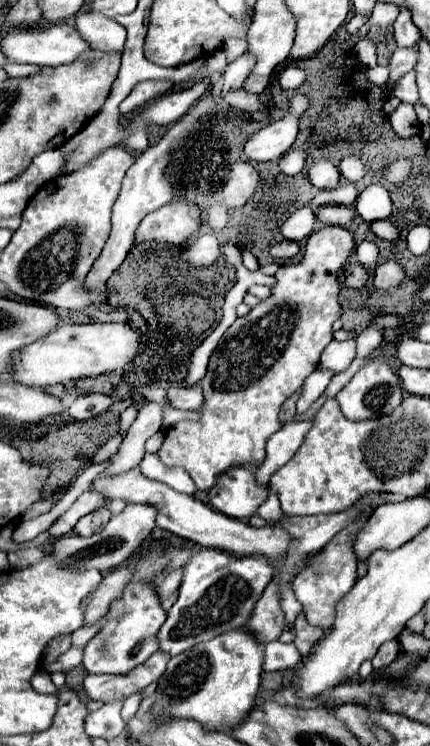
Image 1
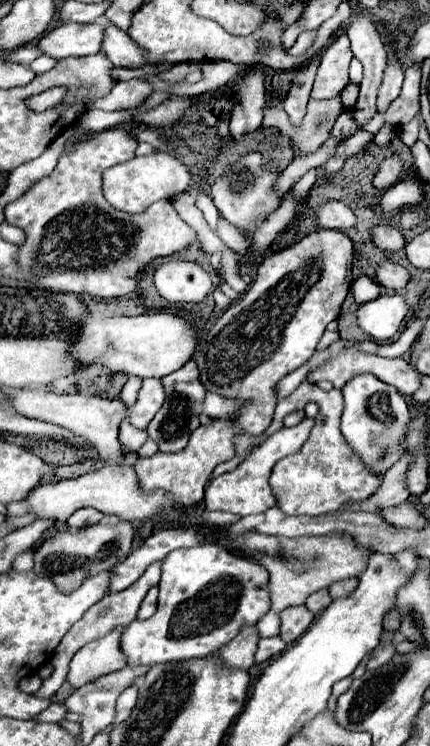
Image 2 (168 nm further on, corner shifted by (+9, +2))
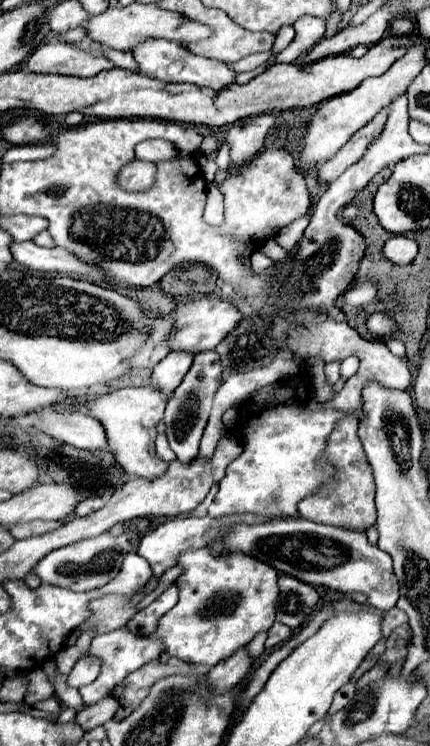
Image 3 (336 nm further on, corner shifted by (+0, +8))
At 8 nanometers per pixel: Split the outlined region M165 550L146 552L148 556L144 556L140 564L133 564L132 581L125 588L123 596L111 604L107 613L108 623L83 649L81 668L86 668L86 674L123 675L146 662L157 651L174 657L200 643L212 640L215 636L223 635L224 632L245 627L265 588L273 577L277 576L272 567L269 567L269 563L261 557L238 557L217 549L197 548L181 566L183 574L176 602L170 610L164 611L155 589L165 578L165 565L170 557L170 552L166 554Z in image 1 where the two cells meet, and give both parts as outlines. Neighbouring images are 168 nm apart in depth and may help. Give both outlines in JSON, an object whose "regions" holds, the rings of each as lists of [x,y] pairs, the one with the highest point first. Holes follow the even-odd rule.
{"regions":[[[[197,548],[181,566],[183,574],[174,605],[158,635],[157,651],[171,657],[182,654],[224,632],[243,628],[265,588],[277,576],[261,557],[238,557],[211,548]]],[[[165,550],[146,552],[148,556],[144,556],[140,564],[133,564],[132,581],[125,588],[123,596],[111,604],[107,613],[108,623],[83,649],[81,668],[86,668],[86,674],[123,675],[157,652],[156,635],[167,617],[167,611],[161,607],[155,590],[165,578],[165,565],[170,557],[170,552],[166,554]]]]}

